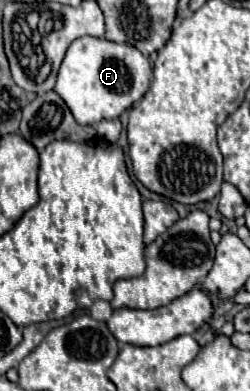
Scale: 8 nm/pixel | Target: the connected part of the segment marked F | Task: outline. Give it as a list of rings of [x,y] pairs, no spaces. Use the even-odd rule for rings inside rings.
[[[79,37],[67,49],[55,91],[67,103],[79,125],[95,125],[101,119],[117,119],[139,101],[151,85],[151,75],[149,59],[135,47],[97,37]]]

